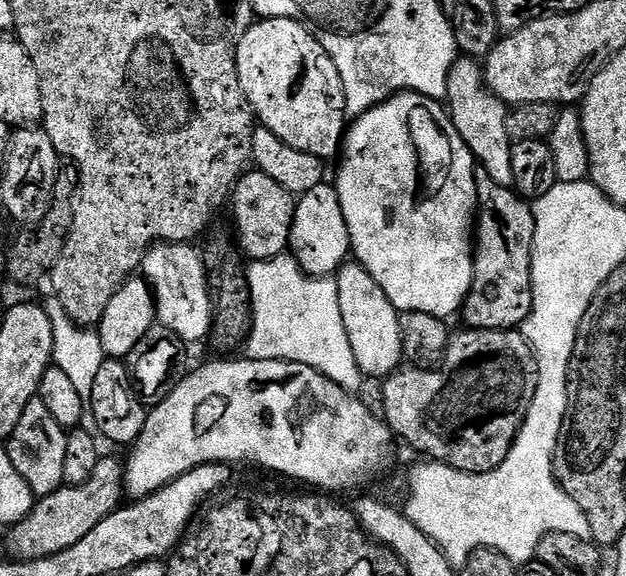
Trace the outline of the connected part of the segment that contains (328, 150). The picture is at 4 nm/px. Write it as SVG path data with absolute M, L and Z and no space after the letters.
M259 18L246 30L238 43L236 69L246 99L261 126L276 133L276 137L292 145L292 149L312 153L312 157L317 159L330 161L333 155L335 158L339 154L348 130L344 85L332 57L328 57L320 41L316 41L316 37L307 27L291 19Z

